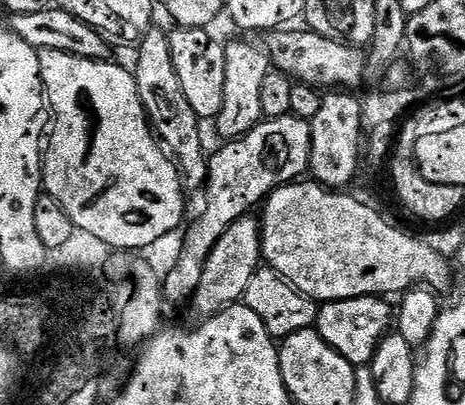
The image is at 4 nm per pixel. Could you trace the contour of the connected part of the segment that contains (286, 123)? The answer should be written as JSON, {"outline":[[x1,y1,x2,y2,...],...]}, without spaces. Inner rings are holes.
{"outline":[[287,116,267,118,258,123,252,132,239,138,231,138,221,143,215,154,209,155,208,176,201,191,193,195,188,206,188,221,185,223,186,235,178,250,174,267,163,277,160,289,163,299,174,306,182,306,191,301,200,288,200,276,204,276,204,264,212,256,212,248,236,224,236,220,247,217,254,205,265,203,274,190,299,181,309,171,312,136,310,123]]}

